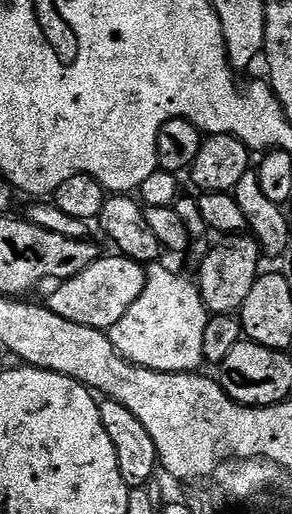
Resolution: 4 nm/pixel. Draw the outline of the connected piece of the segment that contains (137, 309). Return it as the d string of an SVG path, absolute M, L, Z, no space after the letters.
M152 263L146 266L147 270L147 282L145 283L145 289L141 291L141 295L137 295L137 303L133 303L133 307L129 307L129 311L125 311L125 315L121 315L121 319L117 319L117 323L109 331L109 336L113 347L119 354L121 354L127 361L131 361L135 365L140 365L146 369L152 369L153 371L161 371L162 373L189 373L198 370L200 366L204 364L203 352L201 346L203 342L203 336L205 335L205 323L209 316L205 303L201 299L199 294L199 286L194 280L191 281L187 277L182 277L179 273L174 273L171 269L166 269L163 263Z

